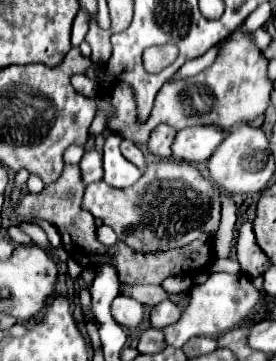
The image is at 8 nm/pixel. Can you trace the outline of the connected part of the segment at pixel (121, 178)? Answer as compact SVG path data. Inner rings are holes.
M112 132L112 134L106 136L104 150L102 150L102 156L104 156L104 182L114 186L114 188L132 186L142 176L142 172L122 156L120 142L122 142L122 136Z

